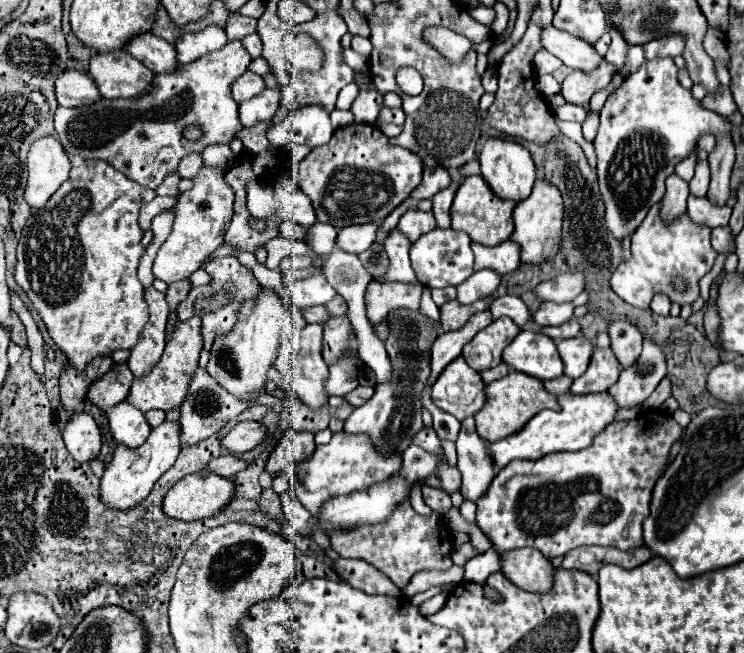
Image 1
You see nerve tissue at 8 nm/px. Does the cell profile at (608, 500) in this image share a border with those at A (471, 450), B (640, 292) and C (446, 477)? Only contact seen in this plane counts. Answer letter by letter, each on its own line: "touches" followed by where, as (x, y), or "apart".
A: touches (488, 487)
B: apart
C: apart

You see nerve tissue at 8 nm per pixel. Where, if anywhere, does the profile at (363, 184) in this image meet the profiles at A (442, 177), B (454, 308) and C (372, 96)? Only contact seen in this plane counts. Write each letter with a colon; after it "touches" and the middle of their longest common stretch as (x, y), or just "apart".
A: touches (417, 185)
B: apart
C: touches (364, 123)

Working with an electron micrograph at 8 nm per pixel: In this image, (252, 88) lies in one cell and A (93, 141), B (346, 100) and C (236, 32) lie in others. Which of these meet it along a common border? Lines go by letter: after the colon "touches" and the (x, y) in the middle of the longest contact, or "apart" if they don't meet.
A: touches (232, 86)
B: apart
C: apart

